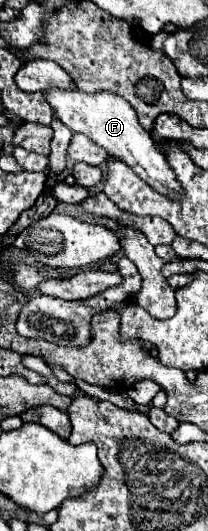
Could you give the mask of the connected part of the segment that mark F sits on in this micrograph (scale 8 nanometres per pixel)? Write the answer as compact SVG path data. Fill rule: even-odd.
M47 90L45 92L47 102L51 104L57 118L73 132L85 134L93 144L107 150L109 156L123 160L127 166L133 168L133 172L145 180L155 192L167 196L169 200L181 198L181 182L177 180L175 172L169 168L169 162L165 154L159 150L155 140L147 130L141 128L137 114L133 108L121 98L111 92L99 92L99 94L87 94L81 90Z

